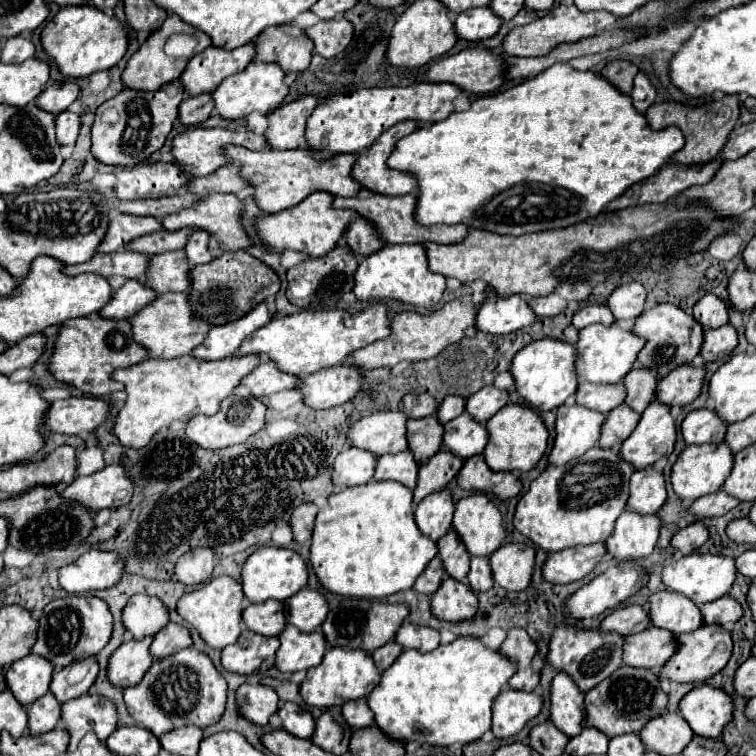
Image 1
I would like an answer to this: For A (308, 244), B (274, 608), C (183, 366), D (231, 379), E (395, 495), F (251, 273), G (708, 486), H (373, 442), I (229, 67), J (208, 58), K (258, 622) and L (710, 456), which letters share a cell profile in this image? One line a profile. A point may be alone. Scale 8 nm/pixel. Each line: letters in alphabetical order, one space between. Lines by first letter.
A
B K
C D
E
F
G L
H
I J

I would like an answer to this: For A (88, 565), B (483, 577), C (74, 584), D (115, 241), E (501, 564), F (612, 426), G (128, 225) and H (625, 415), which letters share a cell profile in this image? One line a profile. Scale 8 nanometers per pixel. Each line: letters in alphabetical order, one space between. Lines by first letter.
A C
B
D G
E
F H

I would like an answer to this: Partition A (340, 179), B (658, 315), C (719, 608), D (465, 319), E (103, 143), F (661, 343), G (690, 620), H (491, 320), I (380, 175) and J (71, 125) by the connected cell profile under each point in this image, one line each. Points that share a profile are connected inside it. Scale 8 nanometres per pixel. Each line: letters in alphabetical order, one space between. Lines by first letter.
A
B F
C
D
E
G
H
I
J

